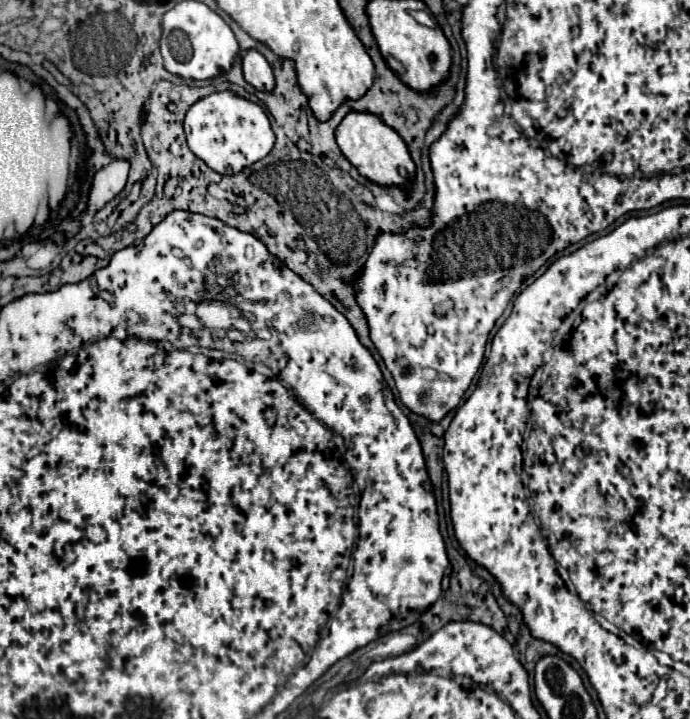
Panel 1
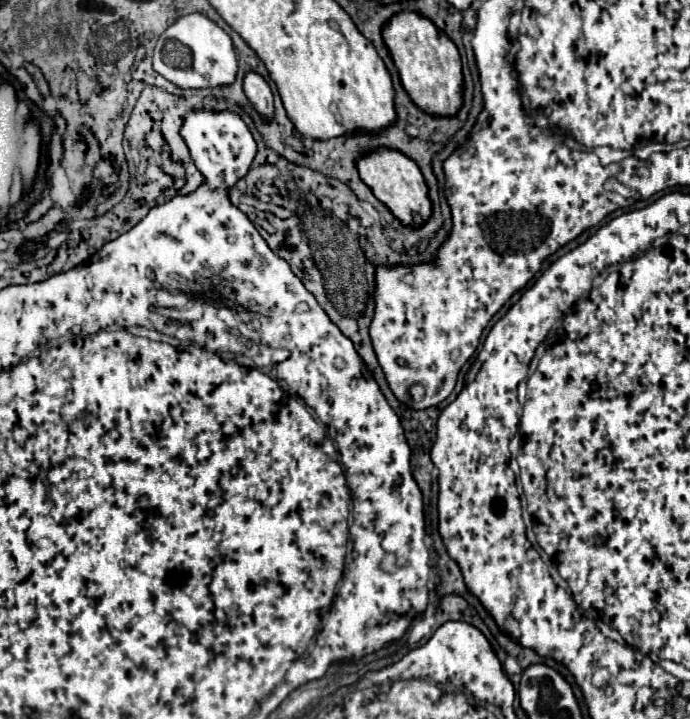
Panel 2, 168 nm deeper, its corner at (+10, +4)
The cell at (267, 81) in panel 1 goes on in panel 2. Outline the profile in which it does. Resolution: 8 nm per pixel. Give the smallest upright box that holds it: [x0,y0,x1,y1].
[243,73,273,121]

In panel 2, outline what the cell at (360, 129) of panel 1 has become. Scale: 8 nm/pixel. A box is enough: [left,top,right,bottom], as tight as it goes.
[357,149,433,227]

